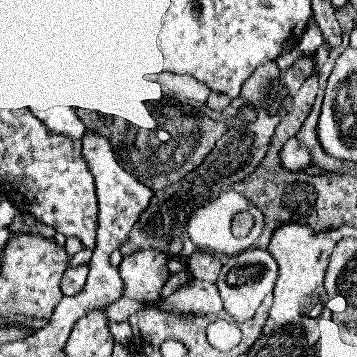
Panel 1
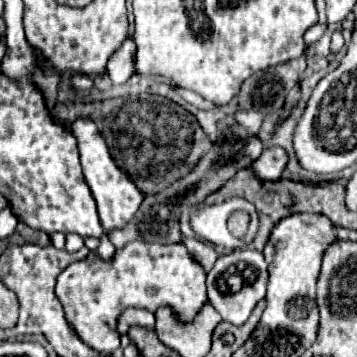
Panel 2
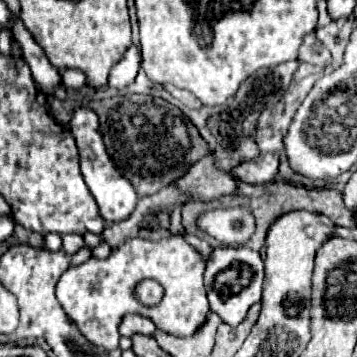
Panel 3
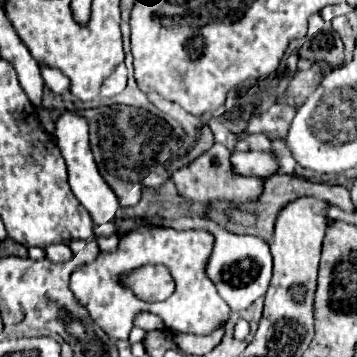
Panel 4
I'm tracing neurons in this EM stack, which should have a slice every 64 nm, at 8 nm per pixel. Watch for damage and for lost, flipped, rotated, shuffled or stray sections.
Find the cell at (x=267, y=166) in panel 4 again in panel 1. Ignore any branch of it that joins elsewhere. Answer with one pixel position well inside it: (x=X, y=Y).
(x=295, y=156)

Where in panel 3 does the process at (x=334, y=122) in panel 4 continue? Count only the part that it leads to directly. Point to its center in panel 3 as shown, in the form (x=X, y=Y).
(x=326, y=138)

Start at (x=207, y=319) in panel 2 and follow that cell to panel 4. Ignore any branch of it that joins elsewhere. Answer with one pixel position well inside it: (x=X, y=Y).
(x=190, y=343)

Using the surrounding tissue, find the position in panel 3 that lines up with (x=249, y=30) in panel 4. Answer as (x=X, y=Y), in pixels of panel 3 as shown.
(x=260, y=20)

